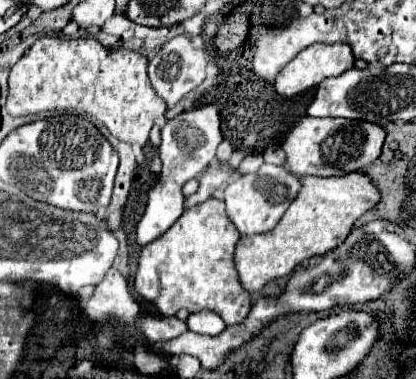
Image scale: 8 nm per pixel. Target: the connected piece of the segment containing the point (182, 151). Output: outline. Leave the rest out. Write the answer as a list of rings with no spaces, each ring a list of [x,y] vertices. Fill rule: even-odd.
[[[215,105],[183,111],[165,123],[165,127],[161,129],[161,145],[159,145],[163,169],[159,173],[159,183],[149,191],[145,215],[137,225],[137,243],[141,247],[163,235],[163,231],[167,231],[181,217],[181,213],[185,211],[185,195],[181,191],[183,185],[209,167],[209,163],[215,159],[215,151],[221,141],[223,141],[221,121]]]

